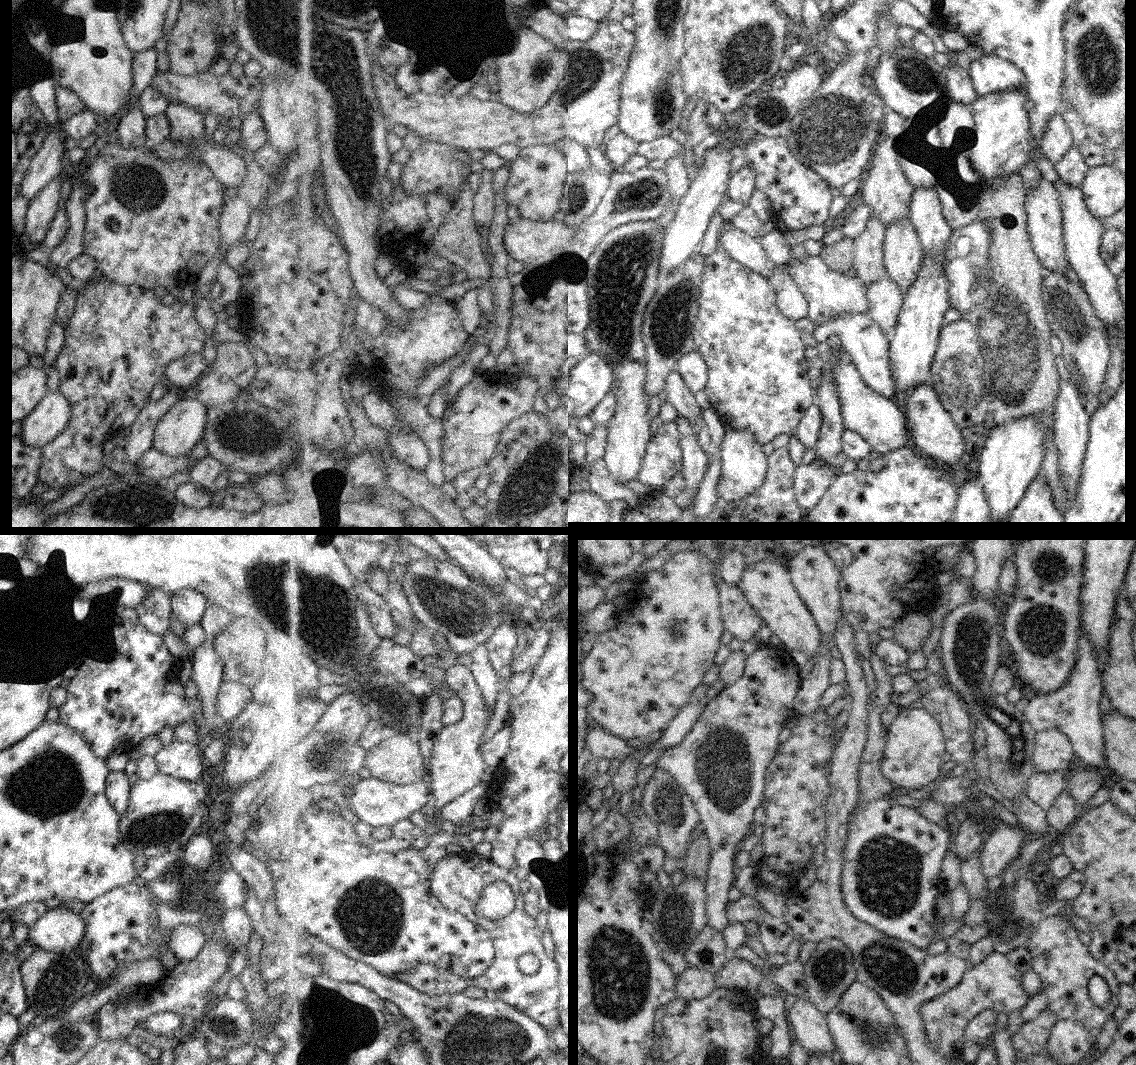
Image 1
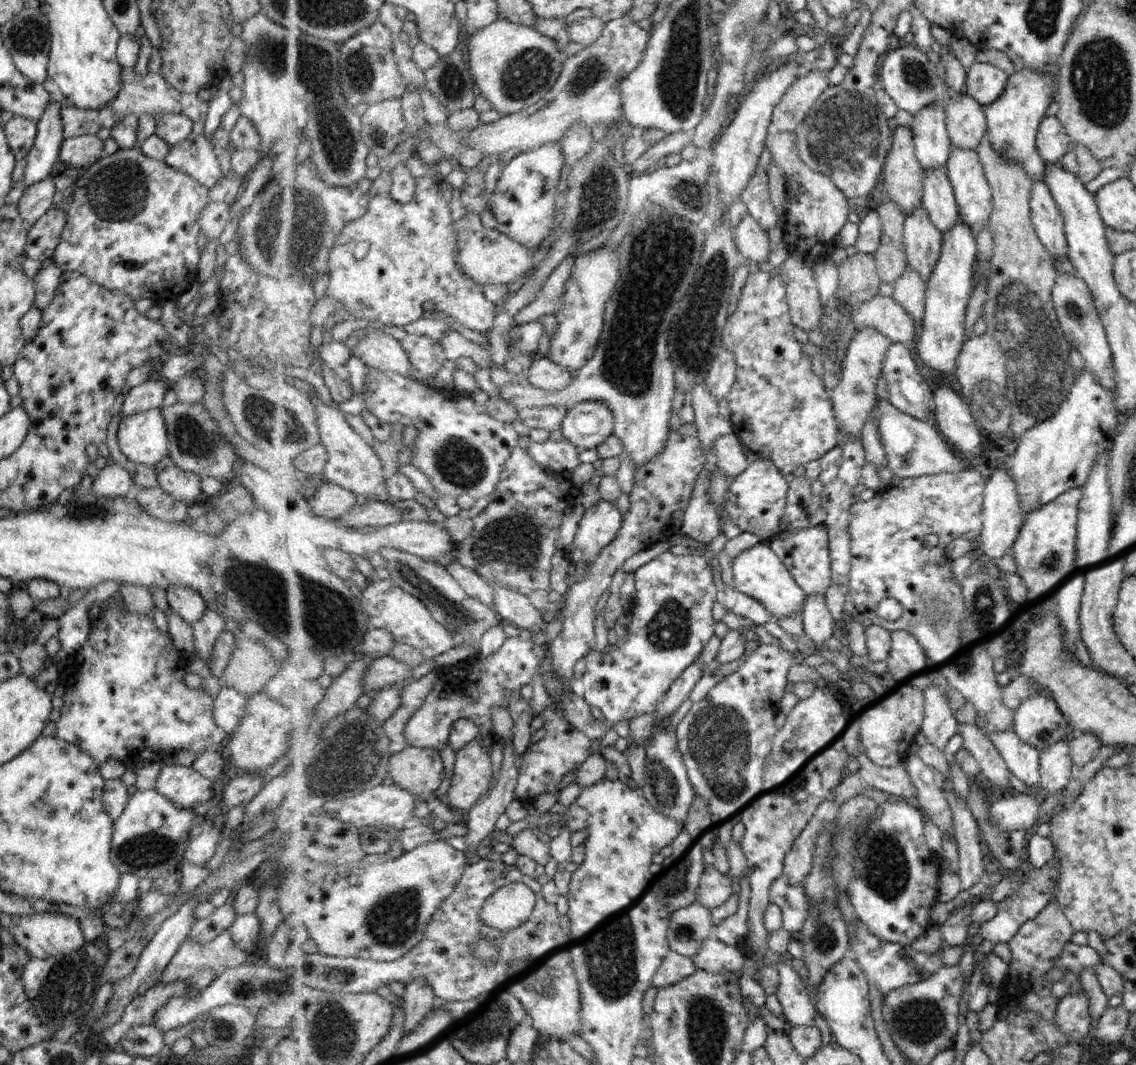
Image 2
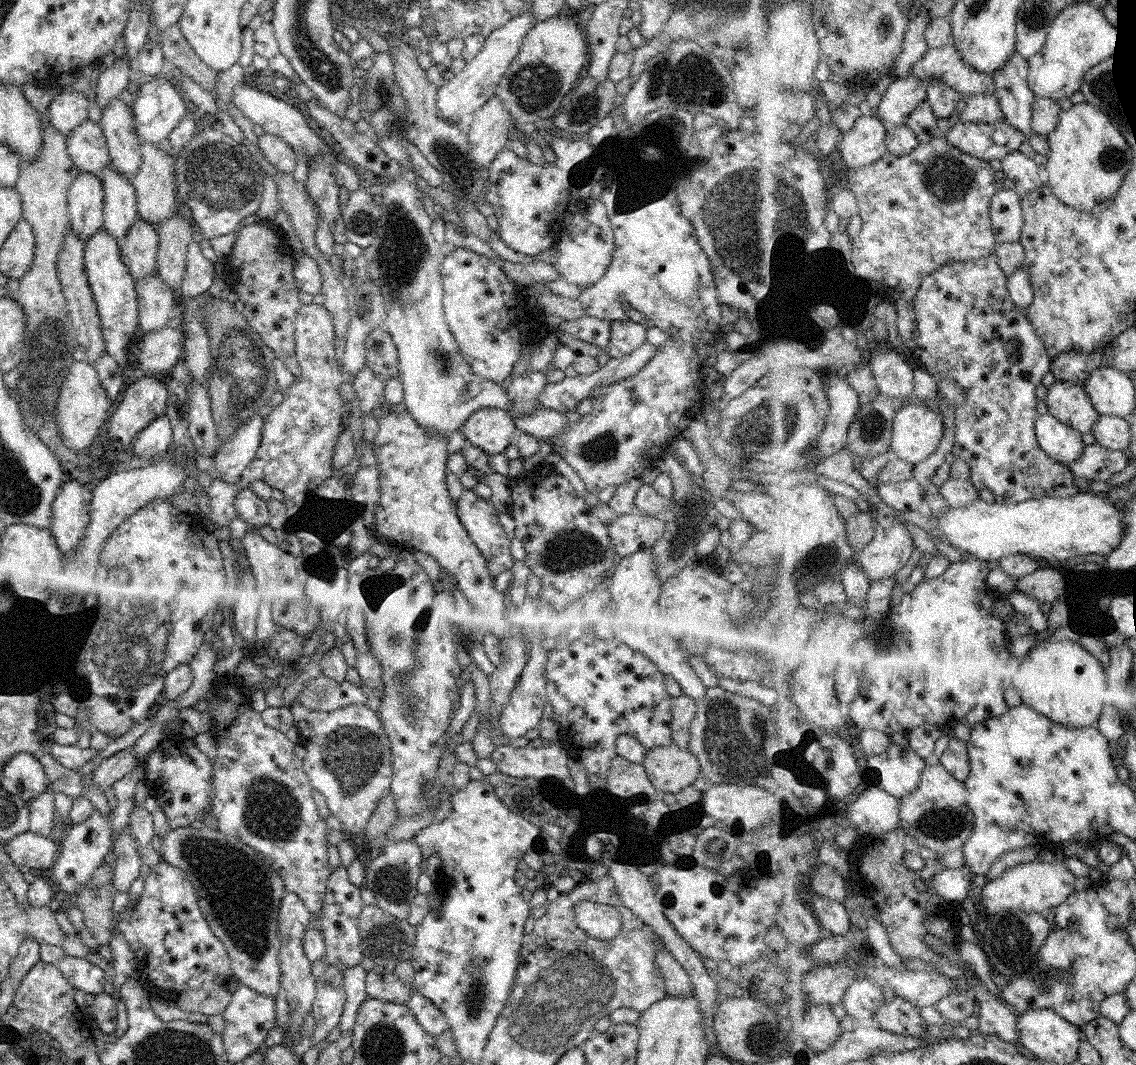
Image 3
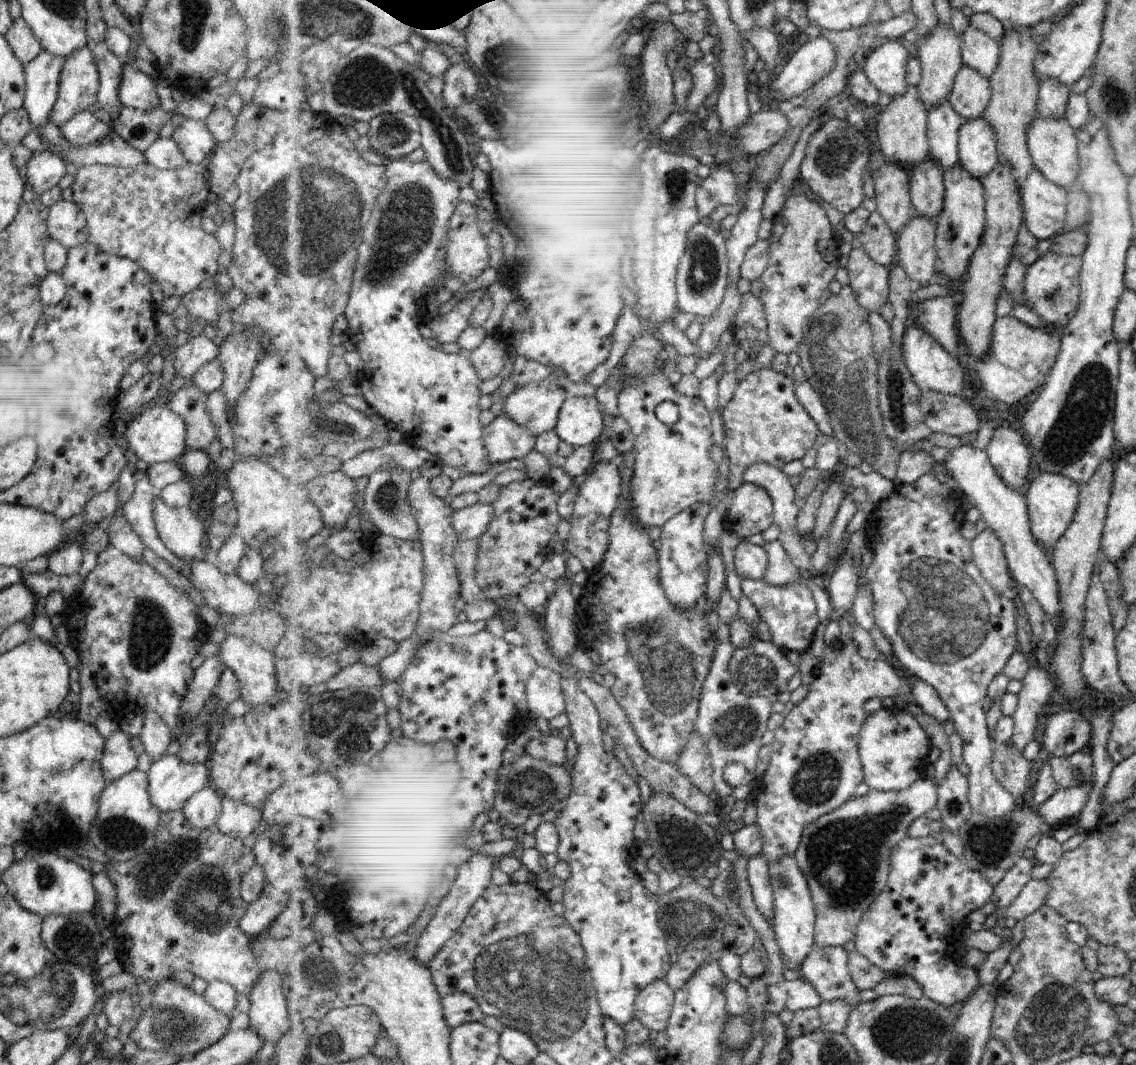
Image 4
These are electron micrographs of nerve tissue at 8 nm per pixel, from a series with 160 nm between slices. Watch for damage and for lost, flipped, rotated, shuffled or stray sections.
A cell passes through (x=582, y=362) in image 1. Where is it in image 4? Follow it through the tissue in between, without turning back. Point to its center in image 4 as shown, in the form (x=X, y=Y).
(x=582, y=424)

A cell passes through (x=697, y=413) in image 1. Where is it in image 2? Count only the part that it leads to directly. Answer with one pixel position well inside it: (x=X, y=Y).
(x=731, y=458)

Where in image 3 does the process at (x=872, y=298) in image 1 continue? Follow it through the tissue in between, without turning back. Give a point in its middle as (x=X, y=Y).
(x=154, y=302)

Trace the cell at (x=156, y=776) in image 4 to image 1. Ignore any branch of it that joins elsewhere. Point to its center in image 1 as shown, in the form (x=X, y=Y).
(x=181, y=761)

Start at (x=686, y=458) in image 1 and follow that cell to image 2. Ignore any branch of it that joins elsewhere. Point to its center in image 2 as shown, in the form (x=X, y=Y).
(x=711, y=427)

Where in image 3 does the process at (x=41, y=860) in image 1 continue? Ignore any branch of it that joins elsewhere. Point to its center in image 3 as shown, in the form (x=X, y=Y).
(x=1031, y=783)

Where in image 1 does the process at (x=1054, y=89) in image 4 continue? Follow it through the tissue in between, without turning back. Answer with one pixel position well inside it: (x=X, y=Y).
(x=1056, y=144)

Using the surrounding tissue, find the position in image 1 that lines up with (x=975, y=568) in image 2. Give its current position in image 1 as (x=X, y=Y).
(x=977, y=570)

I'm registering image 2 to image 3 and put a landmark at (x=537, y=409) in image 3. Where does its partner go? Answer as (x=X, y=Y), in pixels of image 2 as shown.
(x=530, y=412)

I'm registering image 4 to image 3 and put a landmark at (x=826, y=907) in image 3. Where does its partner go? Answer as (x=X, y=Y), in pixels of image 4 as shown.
(x=259, y=909)

